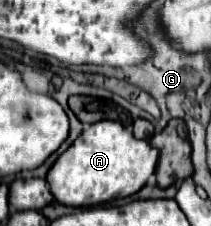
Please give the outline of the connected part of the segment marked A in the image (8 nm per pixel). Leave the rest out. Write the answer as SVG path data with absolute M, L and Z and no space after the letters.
M98 121L90 125L50 167L46 181L54 199L70 207L92 207L116 197L140 191L154 173L158 149L132 135L130 126L119 121Z

